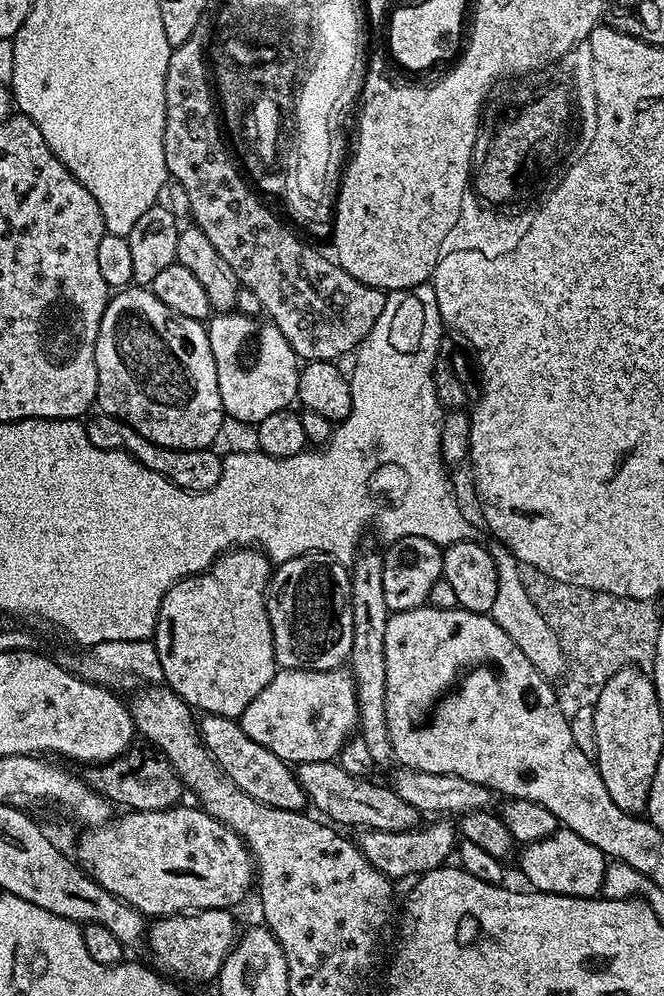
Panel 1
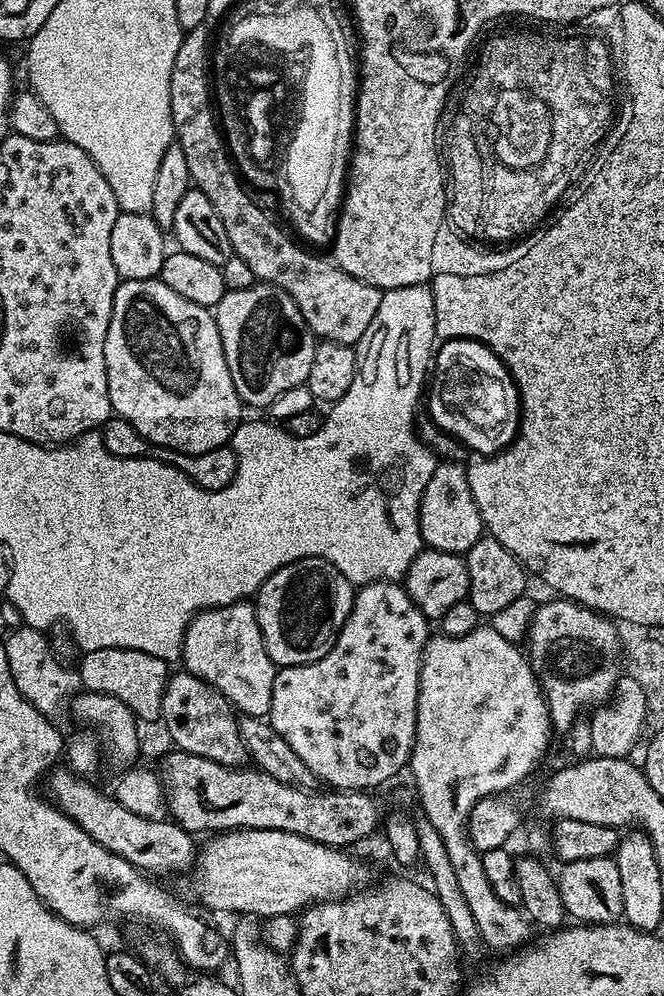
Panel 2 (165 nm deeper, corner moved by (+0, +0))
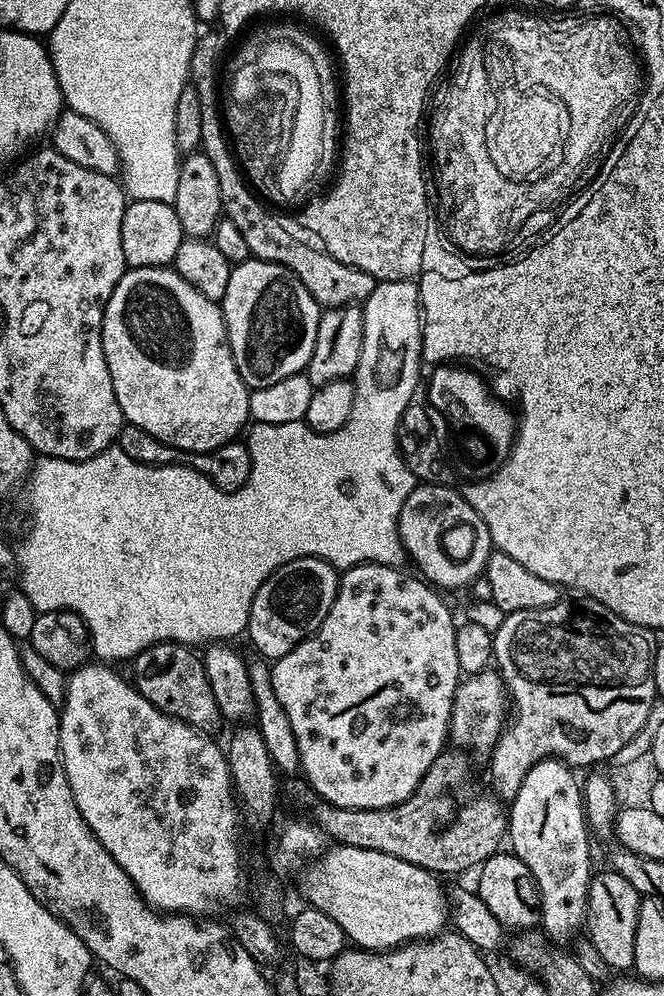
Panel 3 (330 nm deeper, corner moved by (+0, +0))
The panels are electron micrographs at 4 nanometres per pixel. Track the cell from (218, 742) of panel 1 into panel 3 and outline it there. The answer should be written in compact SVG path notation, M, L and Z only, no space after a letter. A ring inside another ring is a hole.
M171 642L143 648L131 661L131 679L136 689L154 706L158 706L158 710L184 720L200 732L212 734L215 733L215 728L222 724L222 717L218 710L218 702L214 702L210 682L206 682L203 659L192 652L195 651L187 644Z

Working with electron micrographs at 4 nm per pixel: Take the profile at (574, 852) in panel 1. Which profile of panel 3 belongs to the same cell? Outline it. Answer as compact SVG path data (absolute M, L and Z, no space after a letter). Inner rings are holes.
M615 870L607 871L597 871L590 882L586 938L594 944L603 961L612 970L628 970L634 962L634 930L638 927L638 910L642 897L634 890L631 880L622 878L622 874Z

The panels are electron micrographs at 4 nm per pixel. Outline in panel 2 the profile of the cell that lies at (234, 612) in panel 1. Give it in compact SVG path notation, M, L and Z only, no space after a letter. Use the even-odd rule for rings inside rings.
M239 600L221 608L205 608L203 612L199 612L188 623L188 629L184 631L182 664L187 672L202 678L210 686L214 686L214 690L221 692L232 703L237 713L245 716L267 717L278 666L270 658L270 654L266 654L262 630L258 626L256 617L255 603Z

